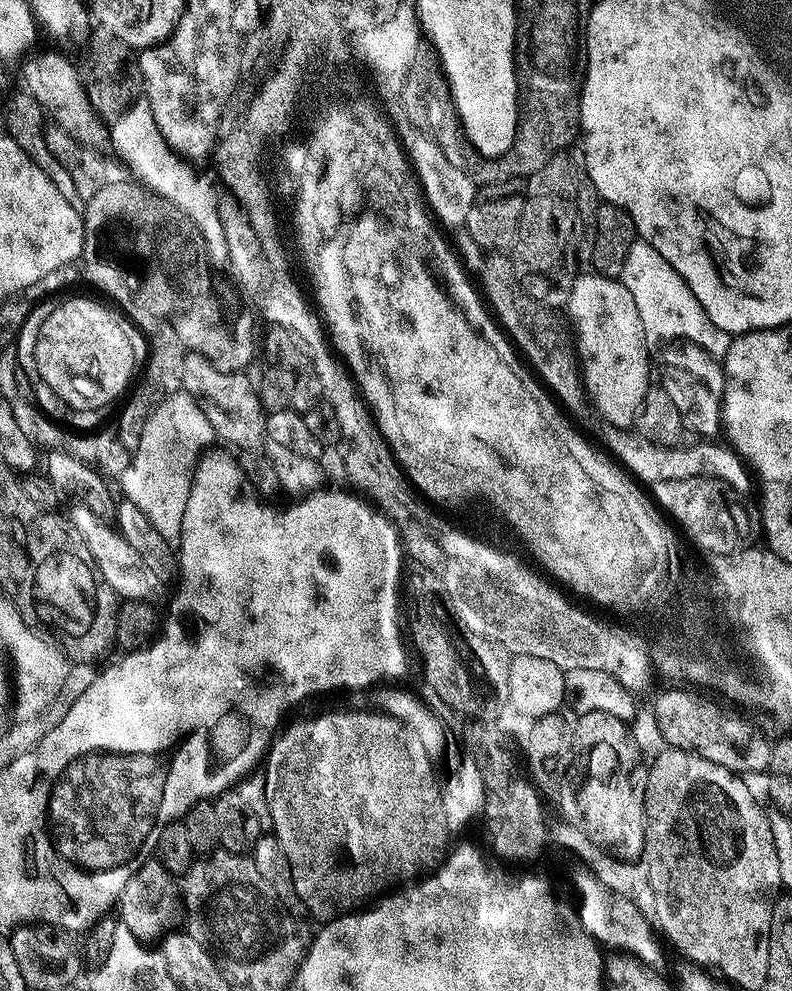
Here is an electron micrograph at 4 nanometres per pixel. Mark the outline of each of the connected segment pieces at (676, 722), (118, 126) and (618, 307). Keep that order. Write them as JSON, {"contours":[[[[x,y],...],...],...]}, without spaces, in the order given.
{"contours":[[[[661,693],[659,703],[650,712],[664,735],[665,745],[698,754],[737,774],[767,773],[772,744],[763,736],[759,727],[748,728],[747,724],[741,724],[735,717],[724,716],[712,705],[700,705],[695,697],[687,698],[681,693]]],[[[135,99],[121,115],[115,118],[112,125],[111,133],[113,130],[118,139],[126,141],[129,145],[123,148],[122,156],[128,162],[131,170],[129,173],[139,183],[183,209],[189,217],[194,217],[200,233],[204,232],[204,224],[208,224],[208,220],[220,220],[220,215],[217,213],[218,196],[215,196],[213,190],[205,186],[203,180],[195,174],[193,170],[195,167],[189,161],[178,157],[165,145],[146,100]]],[[[588,270],[586,274],[577,275],[566,292],[567,319],[572,319],[574,329],[574,347],[578,353],[578,363],[582,369],[584,390],[590,404],[600,411],[604,424],[613,428],[627,429],[635,425],[642,402],[650,387],[648,381],[648,343],[649,337],[642,326],[642,318],[638,318],[638,306],[634,306],[634,298],[630,298],[630,290],[619,279],[611,276],[597,276]]]]}

